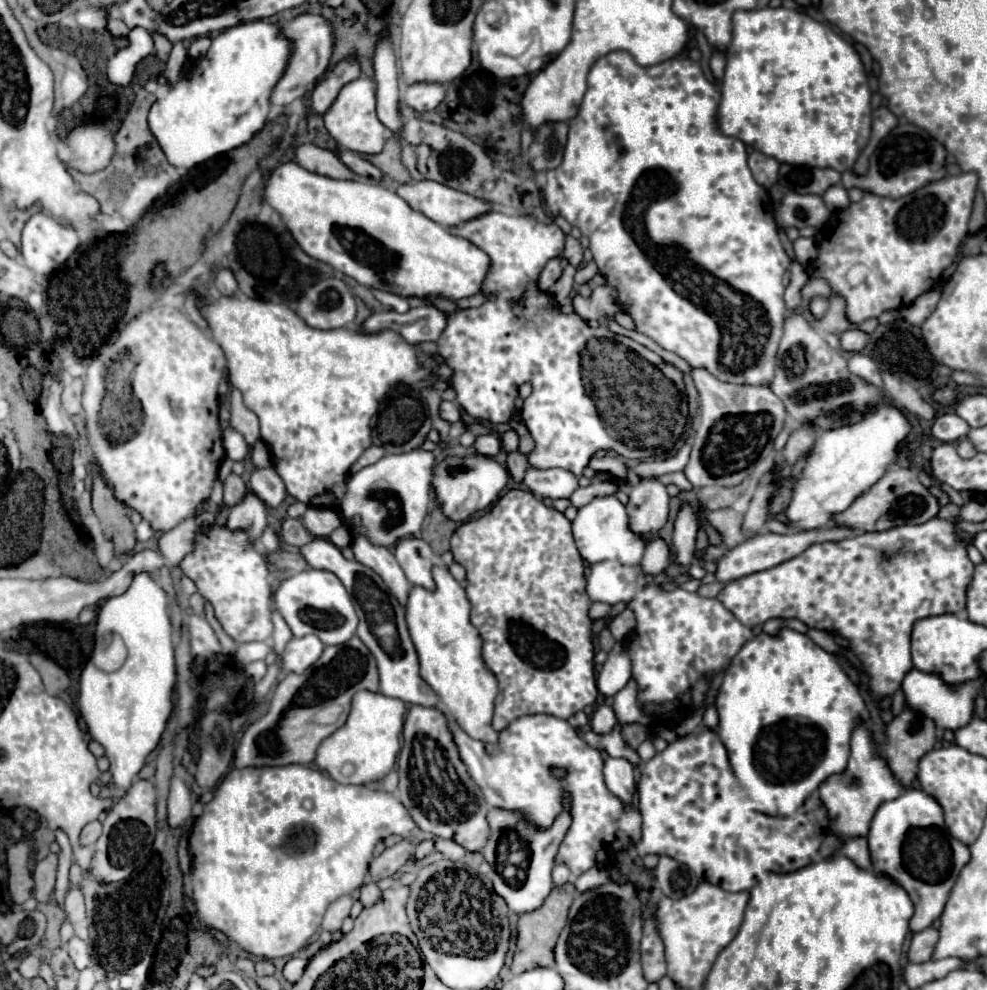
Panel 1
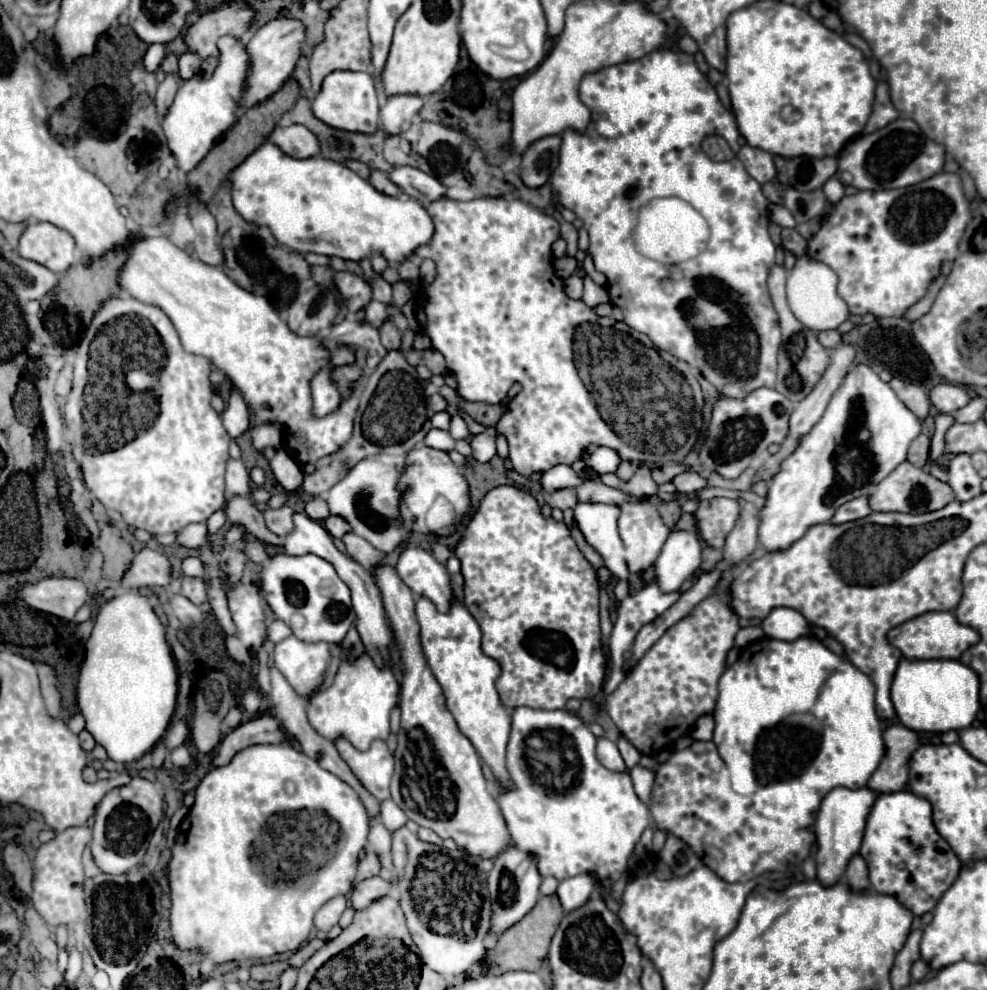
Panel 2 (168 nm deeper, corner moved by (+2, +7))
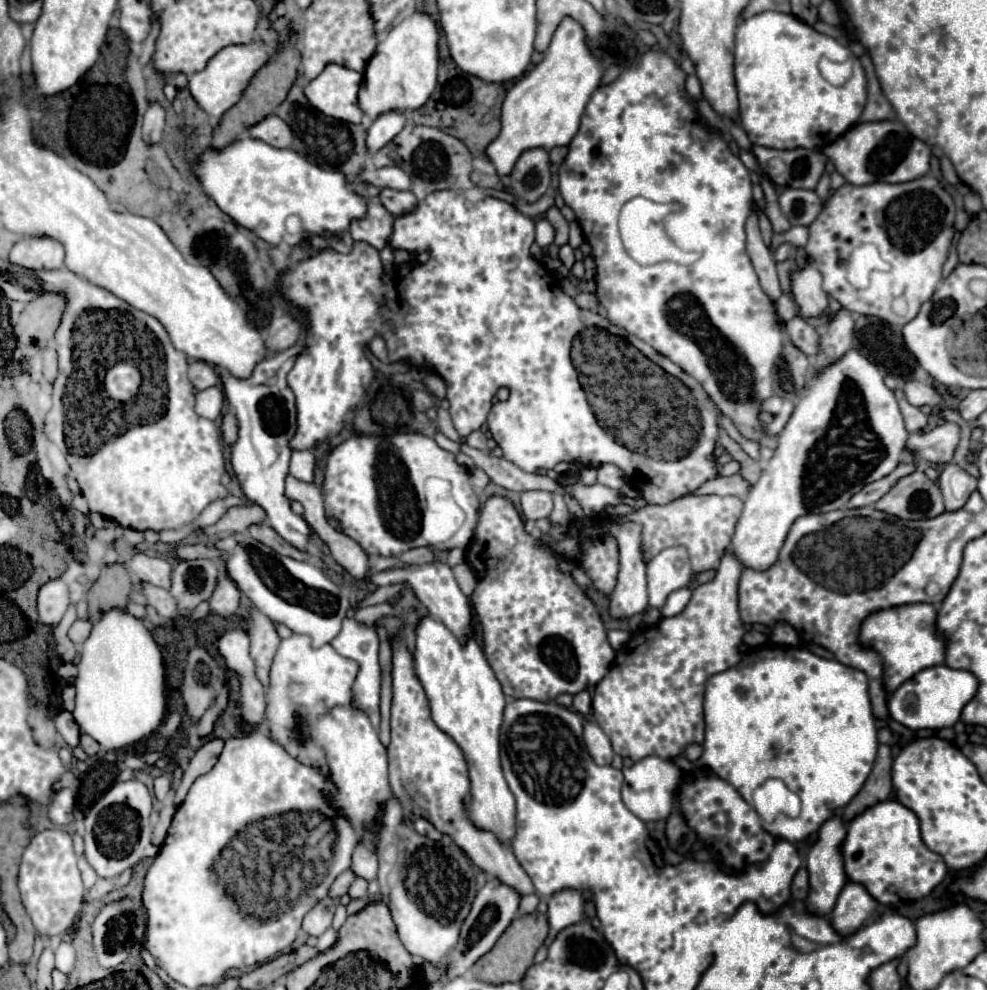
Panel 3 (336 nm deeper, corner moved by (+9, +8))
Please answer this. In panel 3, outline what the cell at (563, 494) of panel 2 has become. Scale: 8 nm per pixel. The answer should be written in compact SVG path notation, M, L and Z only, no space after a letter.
M522 491L520 493L520 507L526 519L546 519L552 513L554 501L548 491Z

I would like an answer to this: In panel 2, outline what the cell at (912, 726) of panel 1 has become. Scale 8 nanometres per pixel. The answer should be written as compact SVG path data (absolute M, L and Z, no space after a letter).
M893 724L883 732L885 756L879 768L869 778L867 786L875 788L879 794L899 792L907 786L909 778L909 760L919 746L919 736L903 724Z

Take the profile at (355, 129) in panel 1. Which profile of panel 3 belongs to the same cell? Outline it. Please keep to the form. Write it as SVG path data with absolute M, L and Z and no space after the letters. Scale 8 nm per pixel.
M328 63L326 69L304 87L304 95L324 115L348 123L360 123L364 115L358 107L358 89L362 79L364 75L358 71Z

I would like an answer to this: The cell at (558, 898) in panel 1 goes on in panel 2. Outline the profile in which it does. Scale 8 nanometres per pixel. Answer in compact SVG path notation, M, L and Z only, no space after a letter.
M557 894L541 896L539 902L535 904L535 908L527 916L523 916L523 920L519 920L511 928L507 928L501 934L501 938L497 940L495 960L491 964L491 972L495 972L495 974L503 974L503 972L509 972L509 970L537 972L541 968L541 962L547 958L551 936L555 934L555 928L559 926L561 918L563 918L563 906L561 906L559 896Z

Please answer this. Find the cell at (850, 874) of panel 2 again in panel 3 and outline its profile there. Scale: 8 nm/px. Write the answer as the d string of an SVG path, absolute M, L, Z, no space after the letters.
M848 881L830 915L830 923L840 935L852 935L872 919L876 907L878 903L862 885Z

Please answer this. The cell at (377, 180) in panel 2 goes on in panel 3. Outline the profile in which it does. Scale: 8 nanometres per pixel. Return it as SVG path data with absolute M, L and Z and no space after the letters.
M382 189L380 191L380 201L382 205L392 213L392 215L406 215L412 213L418 205L418 199L414 197L412 191L394 191L394 189Z

